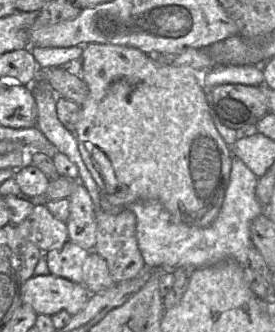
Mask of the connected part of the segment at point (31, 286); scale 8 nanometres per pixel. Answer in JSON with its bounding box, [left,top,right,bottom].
[22,274,90,316]

